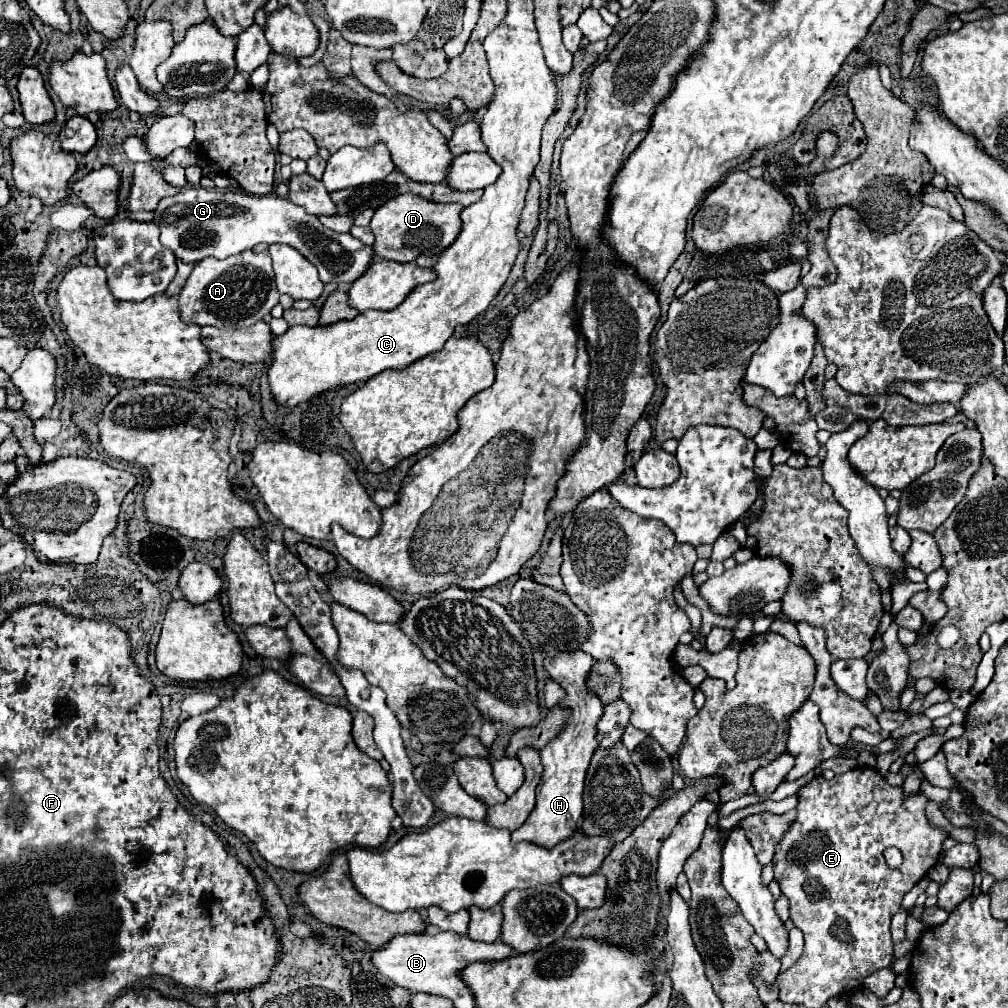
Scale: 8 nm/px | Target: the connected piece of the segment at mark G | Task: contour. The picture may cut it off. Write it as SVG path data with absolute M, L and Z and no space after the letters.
M182 188L176 196L164 198L156 208L154 222L160 228L160 240L184 262L200 262L202 258L228 258L254 248L260 242L288 244L310 260L322 282L352 284L370 268L374 260L372 246L362 244L352 234L338 234L320 224L314 214L304 212L288 198L252 196L242 192L216 192L204 188Z

